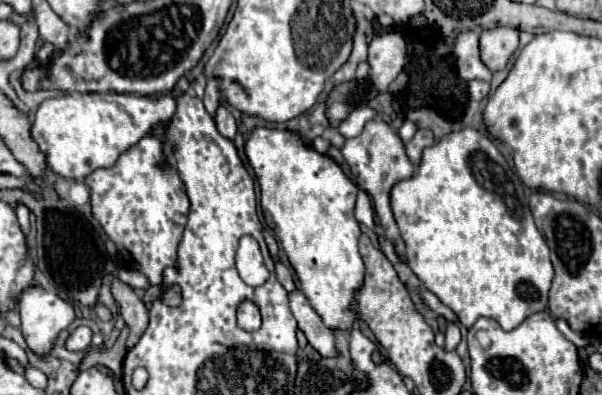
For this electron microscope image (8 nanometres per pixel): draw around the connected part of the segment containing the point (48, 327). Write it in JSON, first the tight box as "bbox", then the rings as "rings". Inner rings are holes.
{"bbox":[19,284,75,354],"rings":[[[41,284],[23,290],[19,308],[23,336],[35,354],[47,354],[57,334],[75,320],[73,306]]]}

